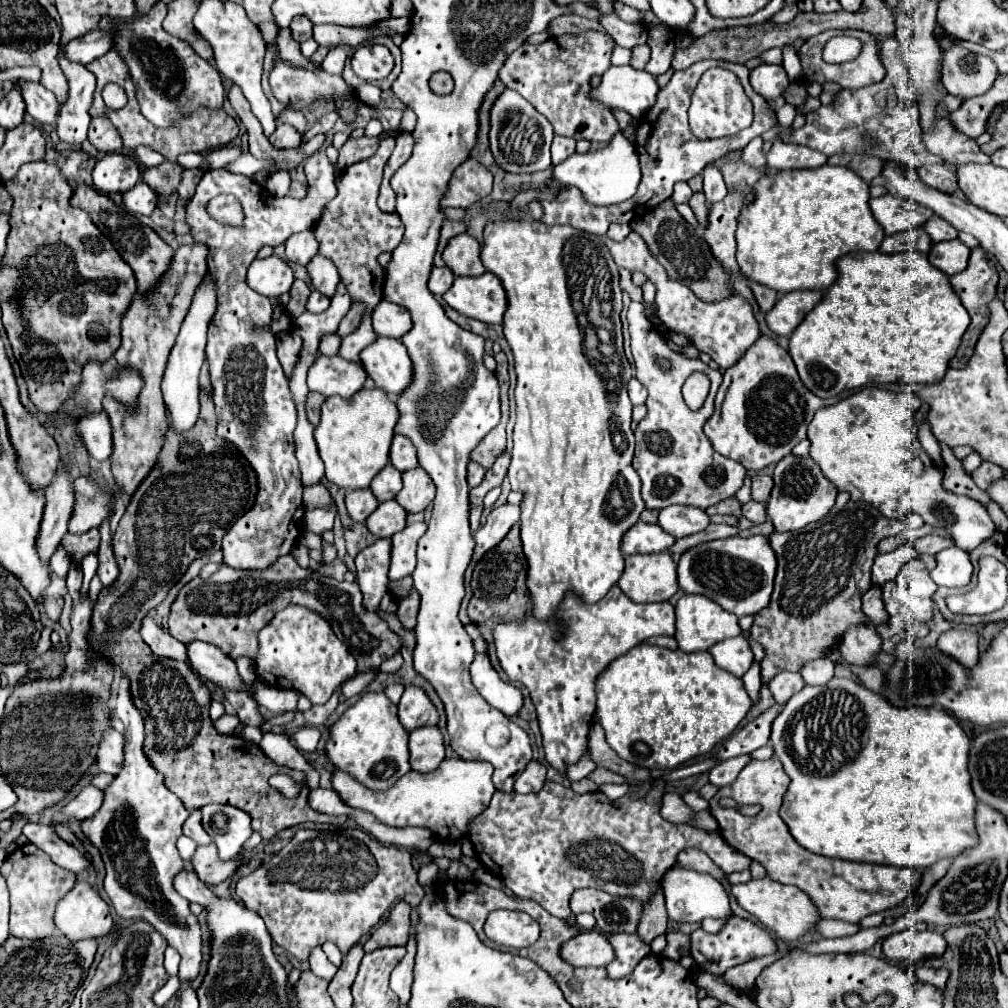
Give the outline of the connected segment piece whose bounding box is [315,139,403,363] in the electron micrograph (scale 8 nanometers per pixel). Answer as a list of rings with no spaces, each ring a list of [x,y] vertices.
[[[383,139],[373,157],[359,161],[359,163],[351,165],[349,169],[345,169],[341,173],[341,181],[337,183],[337,189],[339,189],[337,197],[327,203],[321,219],[315,225],[315,235],[317,235],[317,241],[321,243],[321,247],[319,247],[321,255],[325,255],[327,259],[331,259],[335,263],[353,301],[367,303],[367,313],[363,317],[363,323],[359,325],[359,329],[355,333],[343,337],[343,343],[339,349],[341,357],[357,361],[357,363],[359,363],[361,349],[365,349],[369,343],[373,343],[377,339],[375,331],[371,327],[371,319],[369,319],[373,307],[383,297],[385,273],[383,273],[381,265],[377,263],[377,255],[385,253],[385,251],[393,251],[401,243],[401,237],[403,237],[403,223],[401,223],[399,215],[387,215],[377,207],[379,187],[381,187],[381,179],[383,179],[383,167],[385,167],[385,161],[389,161],[389,157],[391,157],[393,147],[395,147],[395,139]]]

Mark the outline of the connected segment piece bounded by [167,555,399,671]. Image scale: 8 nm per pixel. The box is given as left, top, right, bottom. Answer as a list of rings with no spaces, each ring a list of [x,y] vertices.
[[[279,557],[269,569],[229,569],[223,565],[209,579],[195,577],[189,581],[171,603],[169,633],[183,641],[205,641],[219,647],[231,659],[239,655],[257,657],[259,631],[273,621],[273,617],[289,607],[301,605],[313,609],[335,629],[335,635],[351,649],[357,659],[359,671],[367,667],[379,667],[383,659],[399,651],[399,637],[389,631],[387,623],[373,611],[365,609],[363,595],[357,583],[335,581],[331,577],[317,575],[311,569],[303,569],[293,557]]]

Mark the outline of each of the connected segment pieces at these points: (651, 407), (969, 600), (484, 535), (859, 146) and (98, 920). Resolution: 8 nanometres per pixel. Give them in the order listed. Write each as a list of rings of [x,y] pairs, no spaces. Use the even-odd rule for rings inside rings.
[[[641,303],[629,305],[627,321],[629,321],[629,333],[631,333],[631,353],[637,367],[635,377],[649,391],[649,397],[645,401],[647,415],[639,421],[635,429],[637,447],[635,447],[635,459],[633,459],[635,471],[639,473],[643,483],[641,495],[647,509],[665,509],[673,503],[707,509],[713,503],[733,497],[735,491],[743,485],[747,469],[741,463],[719,455],[711,447],[709,439],[703,435],[703,423],[713,413],[713,401],[715,401],[717,387],[721,385],[721,373],[711,369],[701,359],[689,359],[673,351],[667,345],[665,337],[645,317],[645,307]],[[655,357],[669,359],[673,369],[669,373],[661,373],[659,367],[655,365]],[[693,371],[703,371],[711,379],[709,395],[703,407],[697,411],[691,411],[681,395],[681,385]]]
[[[995,557],[979,560],[977,587],[967,593],[947,597],[947,607],[953,613],[985,615],[1001,609],[1007,599],[1007,569]]]
[[[505,503],[505,505],[501,505],[501,507],[495,507],[491,513],[489,513],[489,517],[487,517],[487,521],[485,521],[485,525],[481,525],[479,527],[479,531],[475,531],[473,533],[473,539],[475,539],[475,553],[473,553],[473,561],[471,561],[471,565],[469,565],[469,569],[467,569],[467,573],[465,573],[465,589],[467,589],[467,595],[465,595],[465,599],[463,599],[463,603],[461,603],[461,609],[459,609],[459,619],[465,619],[465,601],[471,601],[471,597],[473,597],[473,589],[471,589],[471,573],[473,573],[473,567],[481,561],[481,557],[489,551],[489,549],[493,549],[499,541],[503,541],[503,537],[509,533],[509,529],[519,521],[519,507],[515,507],[515,505],[509,505],[509,503]]]
[[[881,39],[881,59],[887,69],[887,75],[881,83],[861,87],[861,89],[841,89],[831,105],[821,105],[817,111],[807,113],[807,123],[801,129],[783,127],[779,131],[783,143],[797,143],[809,149],[821,151],[823,155],[831,157],[837,153],[863,153],[863,135],[871,135],[877,139],[877,149],[873,155],[881,159],[893,159],[909,165],[911,169],[919,169],[921,165],[939,163],[941,159],[925,149],[921,141],[923,131],[919,121],[901,119],[901,107],[905,107],[905,99],[901,101],[903,91],[909,89],[909,73],[899,57],[897,39]]]
[[[77,881],[75,887],[57,903],[55,925],[69,941],[105,937],[113,919],[107,903],[87,881]]]

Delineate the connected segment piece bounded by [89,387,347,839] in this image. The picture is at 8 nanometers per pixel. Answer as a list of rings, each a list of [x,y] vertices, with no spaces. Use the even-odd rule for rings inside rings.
[[[201,387],[199,399],[201,399],[201,413],[197,425],[185,433],[173,433],[173,427],[169,427],[169,433],[165,433],[165,445],[161,447],[161,453],[157,457],[157,465],[153,465],[149,477],[141,481],[137,493],[133,493],[133,499],[129,499],[127,503],[125,515],[119,521],[119,527],[113,535],[113,553],[119,567],[119,577],[115,579],[113,585],[105,587],[97,597],[97,603],[93,607],[93,619],[91,619],[93,629],[89,641],[93,643],[95,649],[107,653],[107,657],[113,657],[115,665],[119,667],[119,673],[125,673],[131,679],[133,701],[145,715],[145,729],[147,729],[145,755],[149,757],[153,767],[165,775],[167,789],[173,791],[185,803],[187,809],[199,809],[209,803],[229,803],[251,815],[253,819],[251,827],[259,831],[263,839],[271,839],[281,829],[297,823],[307,823],[307,821],[343,825],[347,817],[329,817],[309,807],[307,803],[309,789],[305,785],[305,775],[301,771],[273,763],[259,749],[259,745],[251,741],[217,733],[209,719],[211,695],[205,683],[189,669],[187,663],[165,659],[165,657],[159,659],[155,653],[151,653],[149,645],[145,645],[145,641],[141,639],[139,629],[143,617],[165,599],[169,587],[173,587],[181,579],[181,575],[185,573],[187,565],[193,559],[207,557],[219,551],[223,535],[247,509],[251,509],[257,493],[257,479],[251,465],[243,459],[243,471],[241,471],[241,453],[233,445],[217,437],[215,433],[217,417],[213,407],[213,395]],[[275,773],[287,773],[297,783],[303,785],[297,799],[287,799],[269,787],[267,779]]]

